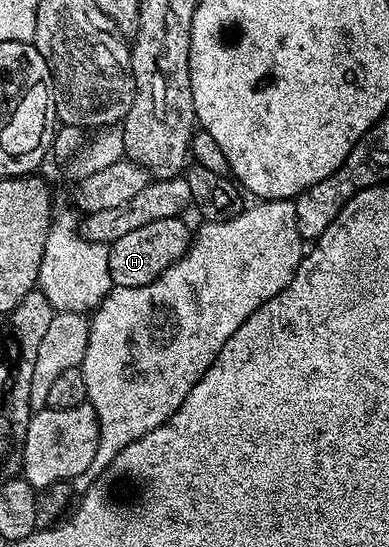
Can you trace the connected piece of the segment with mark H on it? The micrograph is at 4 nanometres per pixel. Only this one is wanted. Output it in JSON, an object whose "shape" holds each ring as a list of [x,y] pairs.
{"shape":[[[180,217],[150,221],[150,225],[142,225],[142,229],[134,229],[110,244],[108,247],[109,271],[113,288],[150,285],[170,264],[183,259],[194,238],[193,232],[191,230],[188,232],[184,221]]]}

